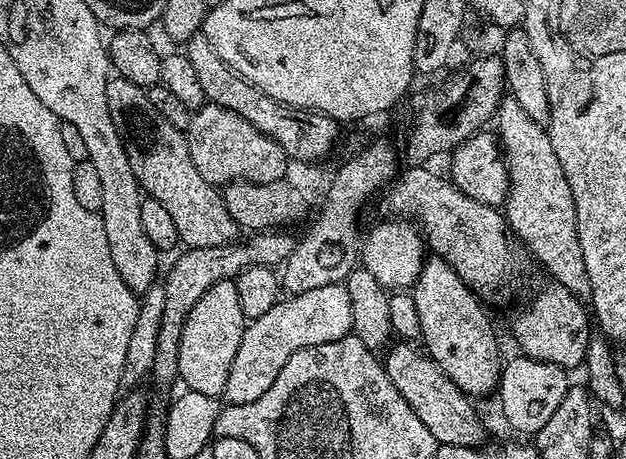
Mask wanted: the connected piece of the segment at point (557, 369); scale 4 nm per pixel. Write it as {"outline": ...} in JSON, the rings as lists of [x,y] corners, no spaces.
{"outline":[[[517,355],[503,364],[496,397],[502,400],[502,413],[506,421],[518,433],[536,435],[548,419],[552,419],[556,407],[560,407],[560,399],[572,387],[567,370],[559,365],[537,361],[525,355]]]}

